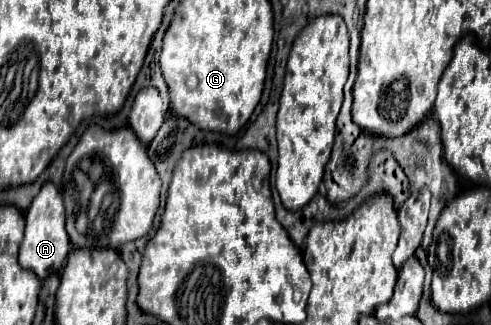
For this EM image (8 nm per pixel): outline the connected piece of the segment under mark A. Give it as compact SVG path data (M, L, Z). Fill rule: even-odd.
M46 183L40 193L34 197L30 209L26 211L26 231L20 245L20 265L24 269L34 271L40 279L46 279L52 273L58 273L62 265L66 263L66 257L72 249L68 233L66 233L66 219L64 219L64 201L60 191L54 187L54 183Z

